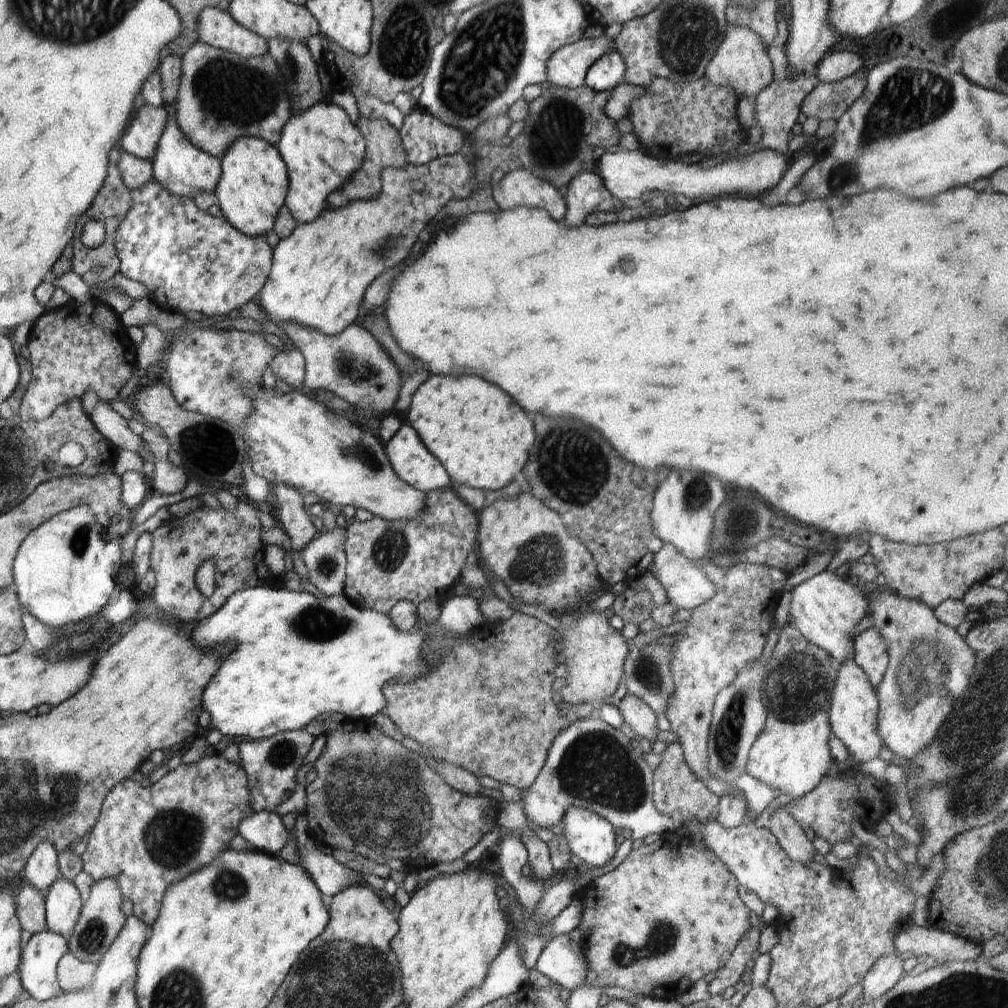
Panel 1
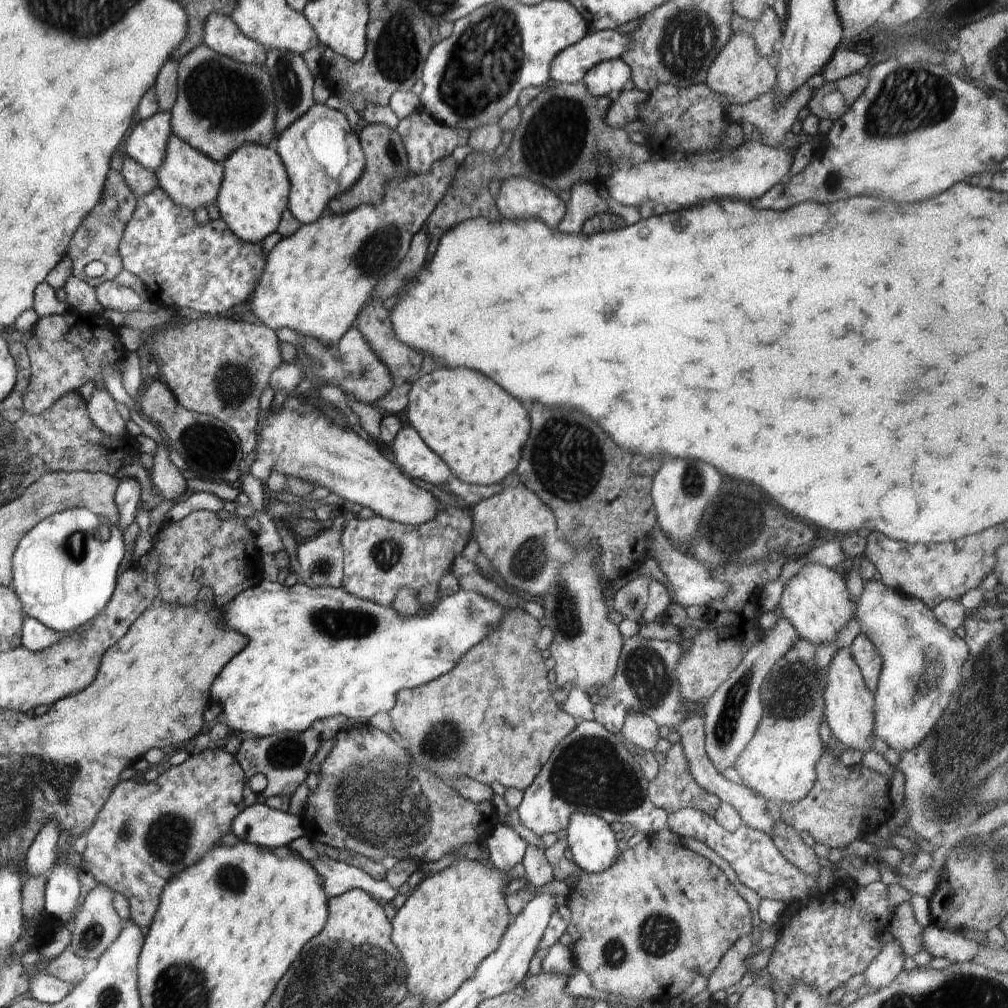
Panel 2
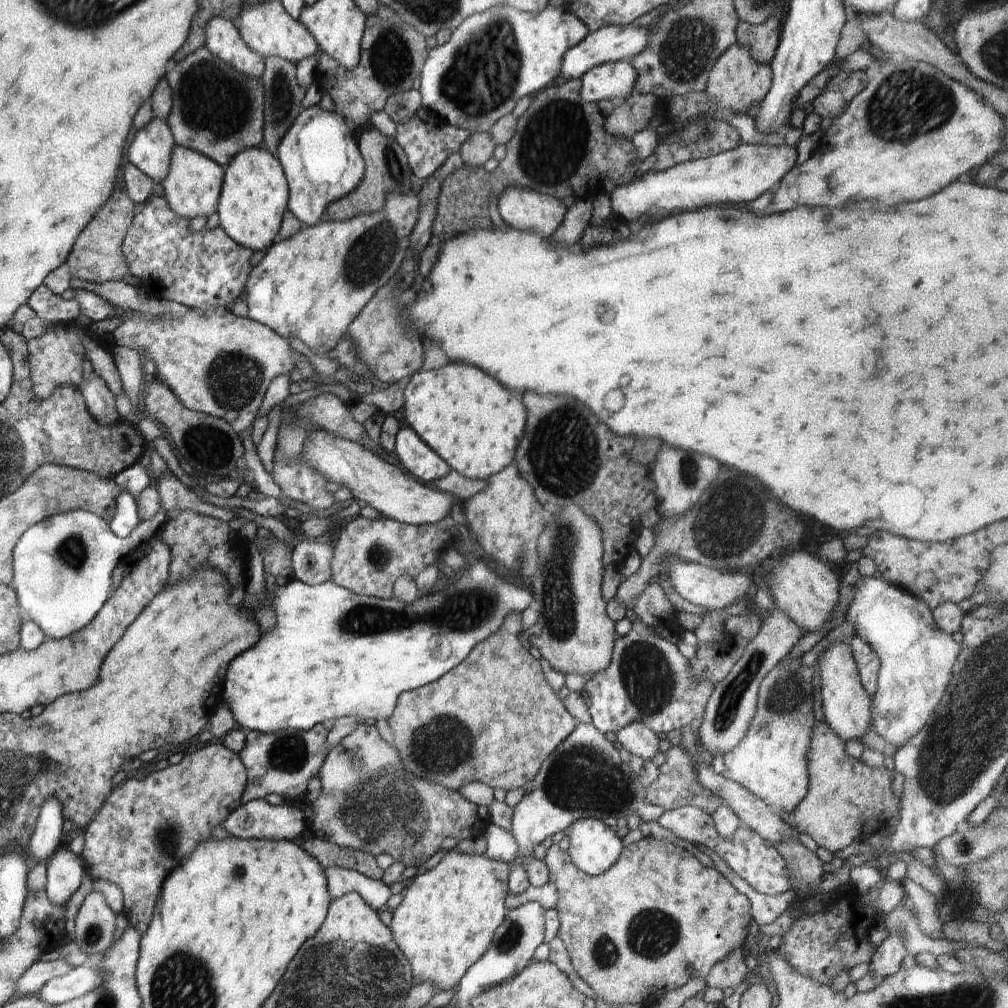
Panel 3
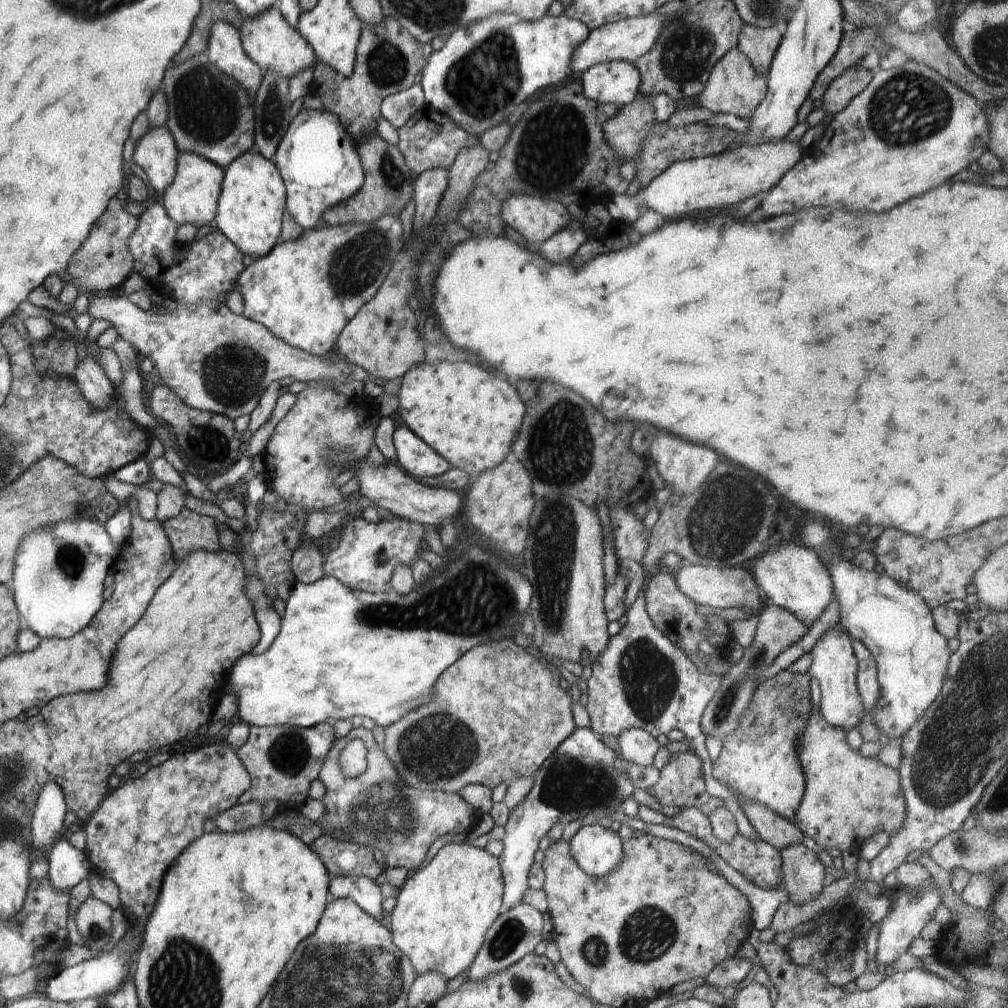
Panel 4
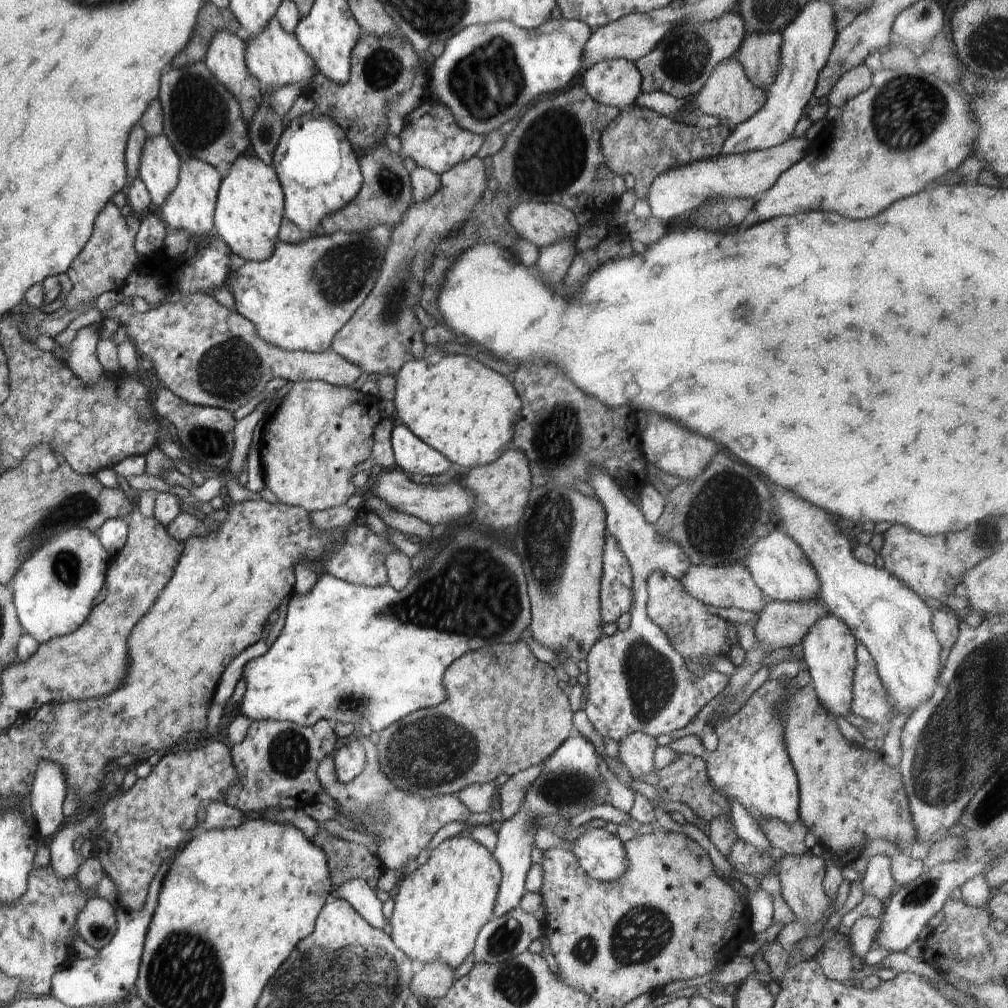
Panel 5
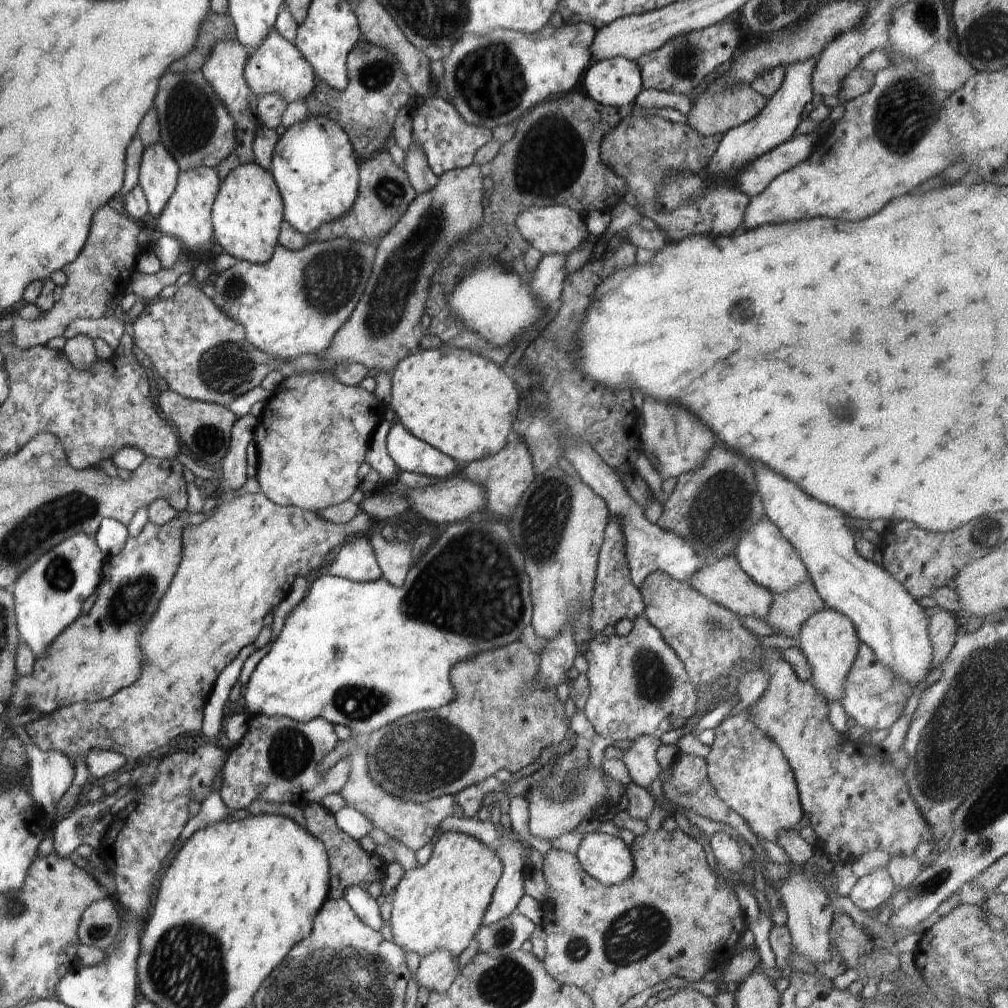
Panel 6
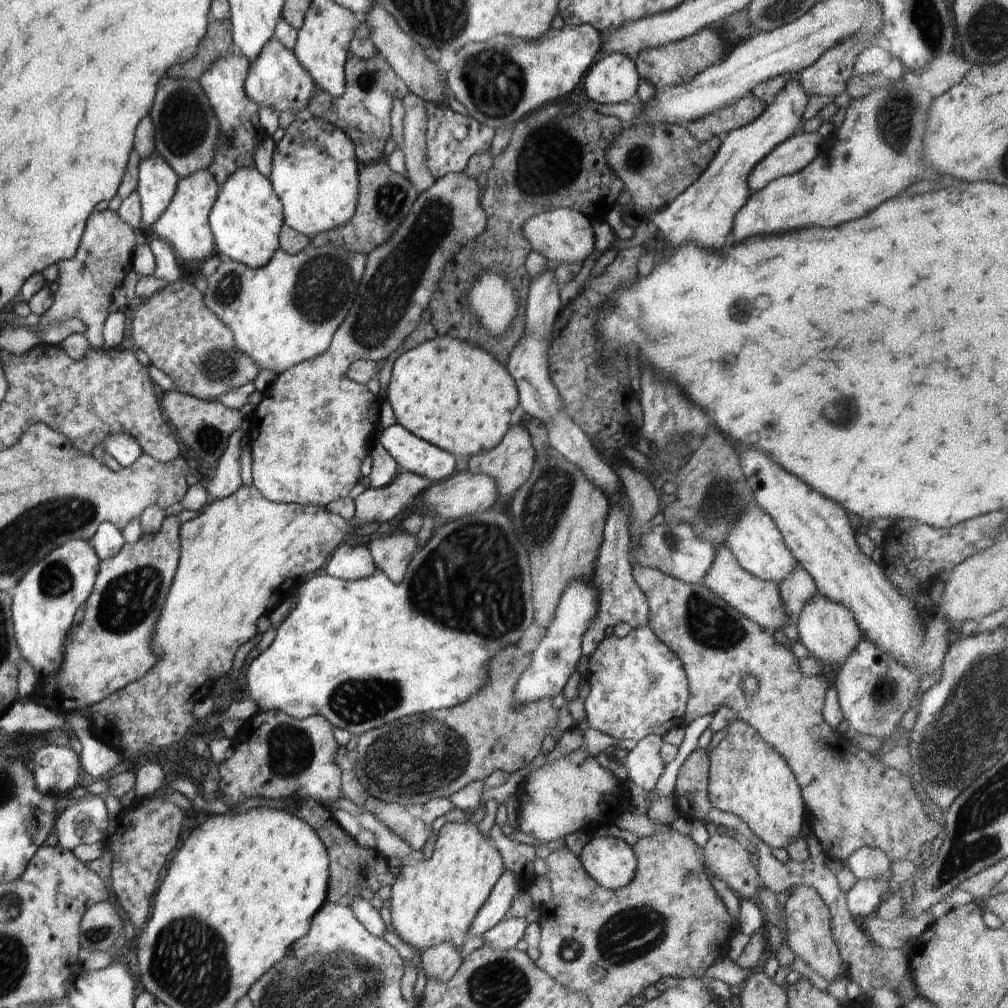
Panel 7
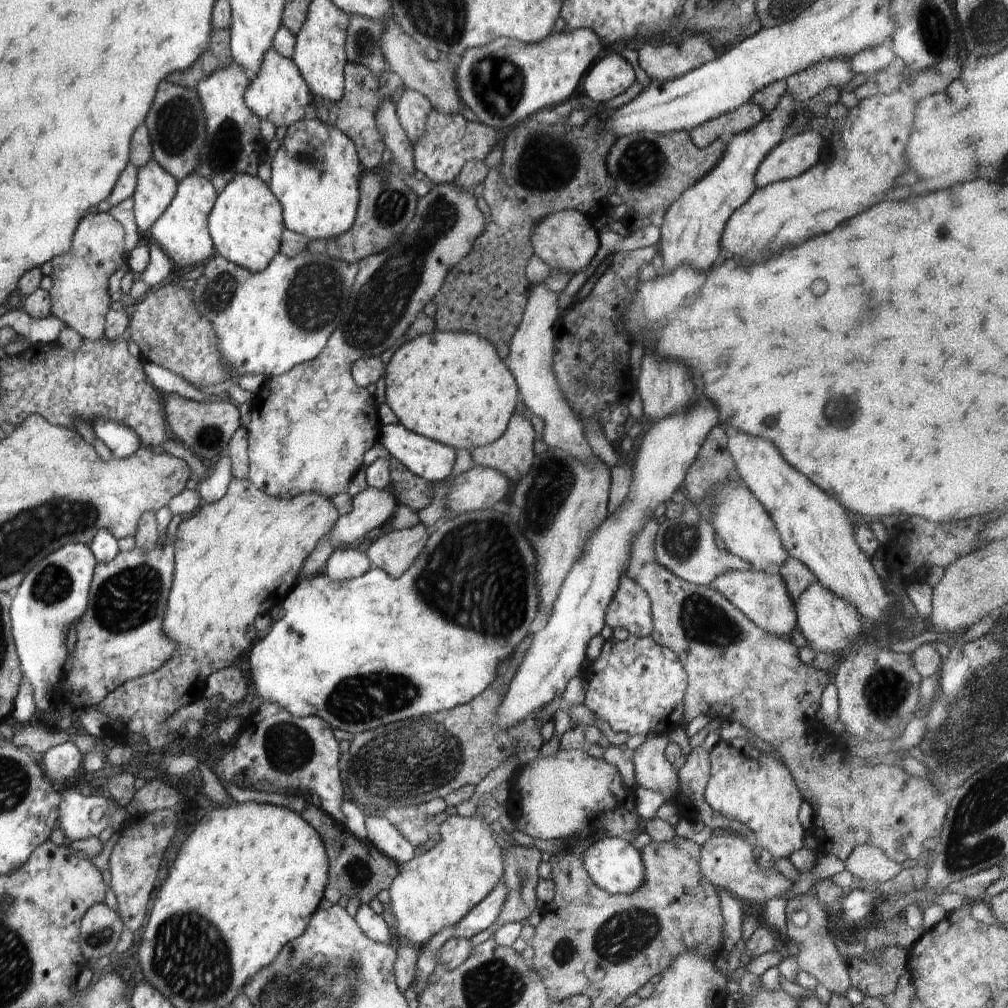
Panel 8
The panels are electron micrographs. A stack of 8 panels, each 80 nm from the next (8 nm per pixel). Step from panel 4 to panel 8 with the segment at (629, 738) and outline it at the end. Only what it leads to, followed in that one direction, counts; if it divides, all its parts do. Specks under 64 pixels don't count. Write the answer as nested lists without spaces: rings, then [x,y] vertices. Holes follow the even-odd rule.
[[[650,733],[633,752],[634,778],[639,787],[662,792],[667,801],[677,791],[677,771],[665,758],[669,735]]]

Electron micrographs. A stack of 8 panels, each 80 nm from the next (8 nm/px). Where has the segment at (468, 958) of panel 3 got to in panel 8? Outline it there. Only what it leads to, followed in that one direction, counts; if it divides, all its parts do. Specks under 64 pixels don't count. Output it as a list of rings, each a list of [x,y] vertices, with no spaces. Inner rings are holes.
[[[449,814],[448,818],[439,824],[439,834],[440,840],[437,844],[426,852],[422,856],[412,857],[411,861],[402,863],[399,865],[399,871],[396,875],[396,878],[392,881],[392,884],[389,888],[390,903],[389,907],[391,908],[391,913],[396,919],[396,930],[397,935],[404,940],[404,942],[415,946],[417,949],[424,948],[424,946],[429,944],[429,941],[433,936],[436,936],[441,930],[445,928],[452,928],[456,926],[467,914],[468,911],[475,907],[481,900],[486,898],[486,895],[500,882],[503,878],[503,848],[497,843],[495,839],[495,834],[489,831],[488,824],[485,822],[484,817],[474,815],[472,817],[462,817],[461,815],[451,815]]]

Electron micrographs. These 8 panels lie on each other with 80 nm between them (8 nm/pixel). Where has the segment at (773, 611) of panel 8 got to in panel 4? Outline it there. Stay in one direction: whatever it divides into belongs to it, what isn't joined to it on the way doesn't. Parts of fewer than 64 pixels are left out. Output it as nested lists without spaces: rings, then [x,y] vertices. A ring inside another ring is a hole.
[[[684,563],[673,576],[678,588],[695,604],[714,606],[714,608],[738,608],[745,606],[747,614],[756,613],[760,609],[760,592],[755,578],[740,567],[707,567]]]

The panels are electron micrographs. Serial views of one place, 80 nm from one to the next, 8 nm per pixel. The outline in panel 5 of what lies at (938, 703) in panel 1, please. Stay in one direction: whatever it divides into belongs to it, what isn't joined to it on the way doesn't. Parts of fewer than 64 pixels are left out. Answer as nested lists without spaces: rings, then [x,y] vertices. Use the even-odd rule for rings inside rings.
[[[780,486],[774,490],[774,502],[778,508],[779,529],[788,535],[802,548],[804,556],[812,564],[820,580],[820,600],[829,609],[829,613],[842,620],[857,643],[862,644],[872,656],[880,680],[888,692],[888,700],[892,704],[894,715],[900,712],[914,712],[920,704],[932,696],[936,688],[936,680],[942,668],[939,667],[942,648],[932,630],[931,610],[906,584],[896,576],[877,568],[875,564],[864,564],[854,557],[850,542],[836,526],[837,518],[824,509],[818,508],[800,497],[784,492]]]

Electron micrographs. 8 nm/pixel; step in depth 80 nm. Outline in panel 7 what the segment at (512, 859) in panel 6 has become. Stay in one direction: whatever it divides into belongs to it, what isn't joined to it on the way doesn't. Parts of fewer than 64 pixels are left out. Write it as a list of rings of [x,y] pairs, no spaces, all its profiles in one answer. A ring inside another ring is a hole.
[[[505,869],[503,875],[496,881],[488,900],[476,913],[469,930],[470,936],[480,936],[502,921],[518,894],[515,874],[510,869]]]

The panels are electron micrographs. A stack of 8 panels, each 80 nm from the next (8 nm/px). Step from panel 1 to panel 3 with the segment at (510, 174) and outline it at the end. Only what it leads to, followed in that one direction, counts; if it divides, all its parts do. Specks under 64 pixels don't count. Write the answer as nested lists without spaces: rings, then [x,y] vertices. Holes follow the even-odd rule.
[[[524,187],[507,188],[498,201],[498,212],[500,212],[500,216],[502,216],[506,224],[521,231],[540,233],[546,238],[553,236],[553,232],[564,220],[567,209],[561,200]]]

